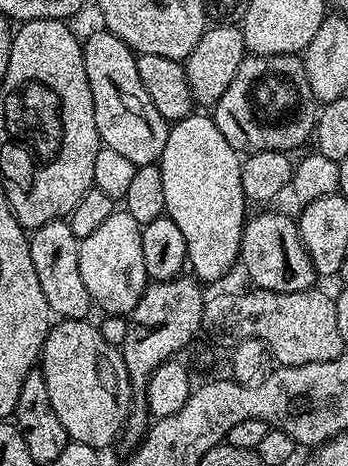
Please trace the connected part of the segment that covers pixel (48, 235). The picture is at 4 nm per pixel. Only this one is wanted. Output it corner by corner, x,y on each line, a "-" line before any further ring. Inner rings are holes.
68,220
52,221
28,234
31,263
35,263
35,275
39,275
39,287
43,287
43,299
47,299
50,314
61,319
85,319
90,316
91,302
87,287
83,287
83,275
79,275
79,239
71,231

